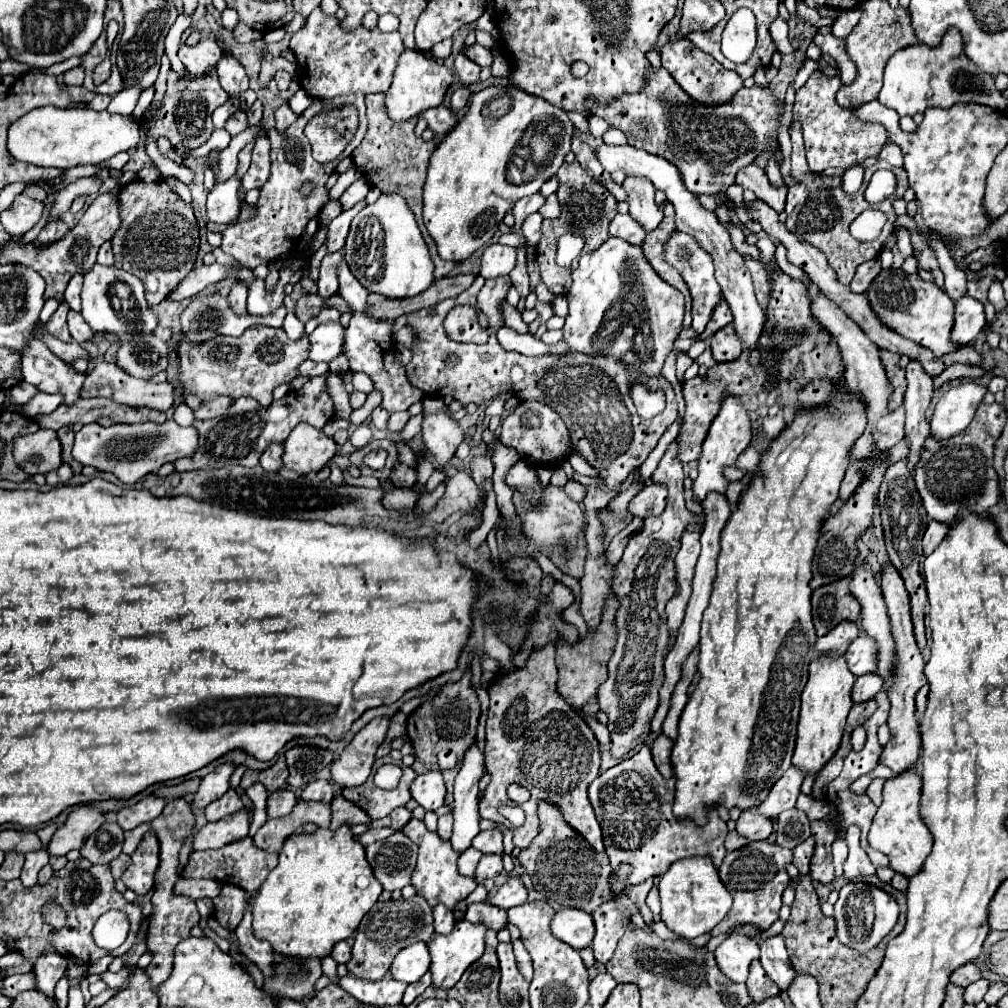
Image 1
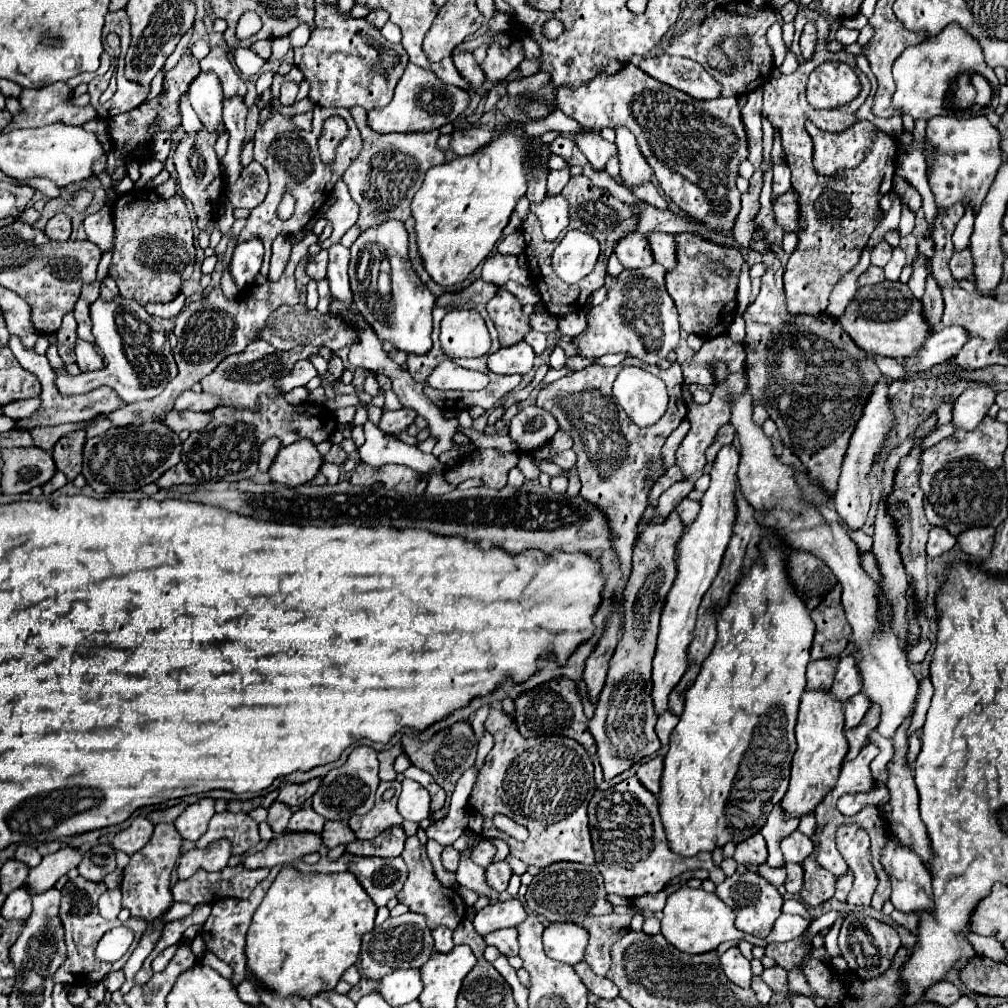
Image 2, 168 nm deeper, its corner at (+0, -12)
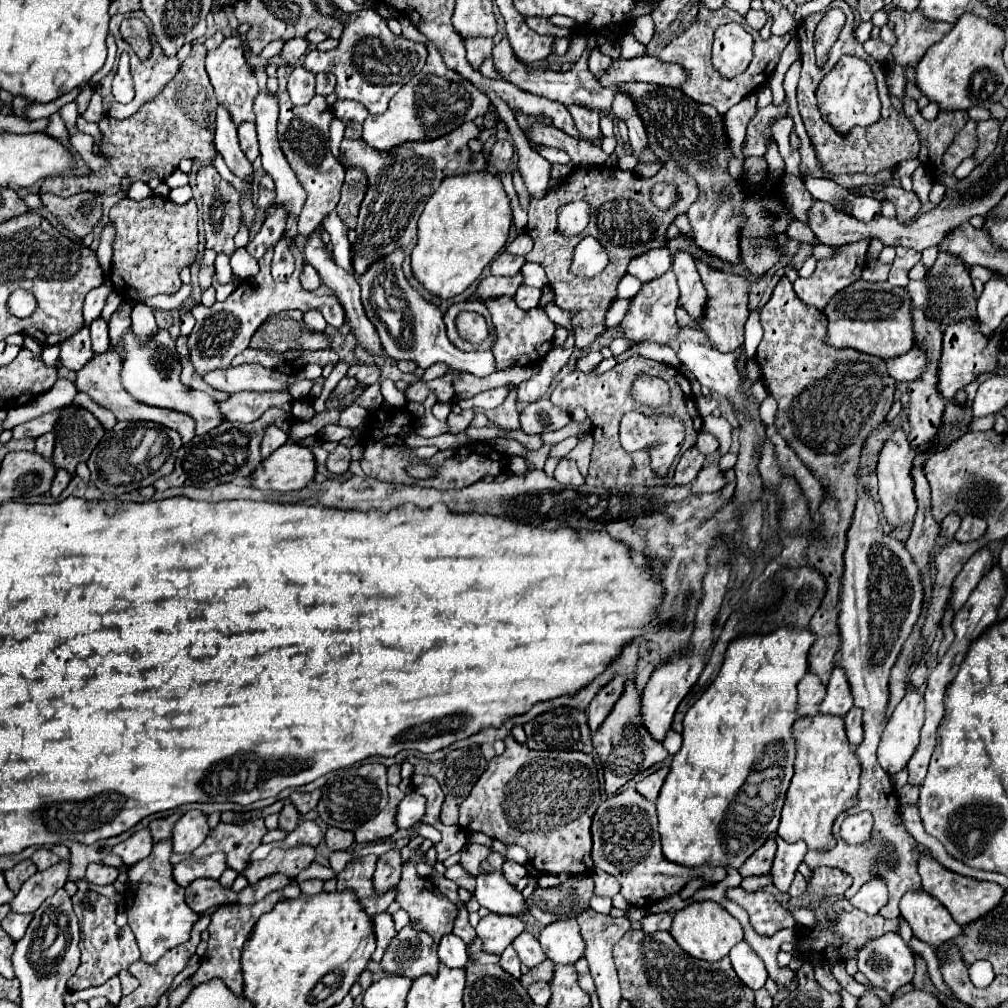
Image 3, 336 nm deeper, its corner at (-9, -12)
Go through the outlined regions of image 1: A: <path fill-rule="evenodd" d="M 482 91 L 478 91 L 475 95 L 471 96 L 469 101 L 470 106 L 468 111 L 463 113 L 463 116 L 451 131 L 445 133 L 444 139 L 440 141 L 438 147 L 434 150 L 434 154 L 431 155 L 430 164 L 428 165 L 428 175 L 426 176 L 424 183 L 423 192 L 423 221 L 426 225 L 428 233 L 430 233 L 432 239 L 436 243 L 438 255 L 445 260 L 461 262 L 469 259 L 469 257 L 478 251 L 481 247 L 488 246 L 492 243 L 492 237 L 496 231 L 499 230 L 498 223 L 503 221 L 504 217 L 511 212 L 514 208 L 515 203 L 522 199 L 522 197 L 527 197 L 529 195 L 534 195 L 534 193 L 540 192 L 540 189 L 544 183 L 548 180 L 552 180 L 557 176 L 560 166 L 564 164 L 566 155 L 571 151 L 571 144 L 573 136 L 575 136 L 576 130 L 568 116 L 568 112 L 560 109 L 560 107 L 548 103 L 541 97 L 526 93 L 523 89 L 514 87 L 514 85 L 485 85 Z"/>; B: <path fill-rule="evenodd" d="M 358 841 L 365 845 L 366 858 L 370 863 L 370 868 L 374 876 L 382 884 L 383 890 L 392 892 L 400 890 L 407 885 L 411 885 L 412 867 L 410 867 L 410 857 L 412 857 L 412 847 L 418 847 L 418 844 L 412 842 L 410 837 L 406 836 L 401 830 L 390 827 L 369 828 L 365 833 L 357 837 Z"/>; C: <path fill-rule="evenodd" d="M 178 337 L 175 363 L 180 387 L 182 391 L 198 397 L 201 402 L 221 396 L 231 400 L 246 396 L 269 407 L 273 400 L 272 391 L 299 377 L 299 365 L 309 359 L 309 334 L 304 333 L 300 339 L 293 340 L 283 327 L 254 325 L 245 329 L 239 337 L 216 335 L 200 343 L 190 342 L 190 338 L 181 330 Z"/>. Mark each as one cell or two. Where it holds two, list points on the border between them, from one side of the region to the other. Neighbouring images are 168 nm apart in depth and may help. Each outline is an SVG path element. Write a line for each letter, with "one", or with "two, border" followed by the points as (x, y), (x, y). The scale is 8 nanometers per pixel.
A: one
B: two, border (397, 831), (390, 836), (375, 840), (365, 846)
C: one

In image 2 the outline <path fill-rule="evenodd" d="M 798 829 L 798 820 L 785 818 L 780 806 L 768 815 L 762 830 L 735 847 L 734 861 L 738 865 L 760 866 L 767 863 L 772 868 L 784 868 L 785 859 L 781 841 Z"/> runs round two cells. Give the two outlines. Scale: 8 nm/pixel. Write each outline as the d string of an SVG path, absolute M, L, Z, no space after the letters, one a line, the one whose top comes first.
M780 806L774 807L774 810L768 815L766 824L762 826L760 831L767 846L767 866L784 868L785 859L781 851L781 841L797 829L798 820L785 818L782 808Z
M760 832L752 835L746 841L743 841L742 844L738 844L735 847L734 861L738 865L756 865L760 866L763 863L766 863L768 851L765 839Z

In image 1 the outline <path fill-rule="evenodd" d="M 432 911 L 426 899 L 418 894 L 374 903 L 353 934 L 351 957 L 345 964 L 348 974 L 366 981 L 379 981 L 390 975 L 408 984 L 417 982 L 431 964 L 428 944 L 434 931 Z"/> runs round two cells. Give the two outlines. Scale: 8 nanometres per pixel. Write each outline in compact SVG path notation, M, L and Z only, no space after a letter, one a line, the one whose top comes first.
M418 894L374 903L353 934L351 957L345 964L348 974L366 981L379 981L388 976L394 957L403 947L418 941L431 942L434 931L432 911L426 899Z
M424 941L403 947L394 957L389 975L406 983L417 982L429 970L431 955Z

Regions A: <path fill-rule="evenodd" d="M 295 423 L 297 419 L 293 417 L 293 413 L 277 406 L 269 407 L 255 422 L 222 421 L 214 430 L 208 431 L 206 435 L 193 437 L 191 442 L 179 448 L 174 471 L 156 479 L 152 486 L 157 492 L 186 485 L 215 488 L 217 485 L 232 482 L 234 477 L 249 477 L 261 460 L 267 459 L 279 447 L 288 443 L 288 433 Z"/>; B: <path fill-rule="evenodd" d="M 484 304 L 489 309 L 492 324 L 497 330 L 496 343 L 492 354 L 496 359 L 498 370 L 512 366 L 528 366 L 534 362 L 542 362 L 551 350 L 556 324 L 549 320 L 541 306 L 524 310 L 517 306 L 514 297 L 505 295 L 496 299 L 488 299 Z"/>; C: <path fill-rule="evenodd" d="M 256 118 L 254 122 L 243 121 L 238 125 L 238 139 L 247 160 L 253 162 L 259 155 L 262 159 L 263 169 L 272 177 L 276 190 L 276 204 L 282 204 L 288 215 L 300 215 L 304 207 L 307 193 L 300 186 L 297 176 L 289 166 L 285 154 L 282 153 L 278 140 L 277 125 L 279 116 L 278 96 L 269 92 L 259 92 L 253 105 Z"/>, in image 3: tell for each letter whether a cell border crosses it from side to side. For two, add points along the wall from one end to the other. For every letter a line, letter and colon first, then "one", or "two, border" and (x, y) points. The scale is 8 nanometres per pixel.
A: two, border (287, 434), (278, 426), (270, 426), (263, 433), (260, 441), (259, 454), (262, 459)
B: one
C: two, border (254, 121), (257, 138), (260, 154)

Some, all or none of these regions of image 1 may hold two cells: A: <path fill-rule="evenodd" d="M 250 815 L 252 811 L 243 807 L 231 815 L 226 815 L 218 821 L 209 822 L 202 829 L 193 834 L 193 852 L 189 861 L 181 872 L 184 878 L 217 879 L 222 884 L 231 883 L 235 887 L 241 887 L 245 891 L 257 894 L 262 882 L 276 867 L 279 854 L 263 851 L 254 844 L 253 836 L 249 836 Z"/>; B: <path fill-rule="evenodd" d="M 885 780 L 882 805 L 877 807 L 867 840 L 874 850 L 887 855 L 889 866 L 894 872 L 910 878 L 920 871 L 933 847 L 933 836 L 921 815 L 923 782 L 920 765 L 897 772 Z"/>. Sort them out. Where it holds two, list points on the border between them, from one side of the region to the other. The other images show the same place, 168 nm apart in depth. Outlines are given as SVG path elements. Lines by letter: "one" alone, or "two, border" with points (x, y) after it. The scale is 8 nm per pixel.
A: two, border (248, 836), (235, 839), (217, 848), (193, 850)
B: one

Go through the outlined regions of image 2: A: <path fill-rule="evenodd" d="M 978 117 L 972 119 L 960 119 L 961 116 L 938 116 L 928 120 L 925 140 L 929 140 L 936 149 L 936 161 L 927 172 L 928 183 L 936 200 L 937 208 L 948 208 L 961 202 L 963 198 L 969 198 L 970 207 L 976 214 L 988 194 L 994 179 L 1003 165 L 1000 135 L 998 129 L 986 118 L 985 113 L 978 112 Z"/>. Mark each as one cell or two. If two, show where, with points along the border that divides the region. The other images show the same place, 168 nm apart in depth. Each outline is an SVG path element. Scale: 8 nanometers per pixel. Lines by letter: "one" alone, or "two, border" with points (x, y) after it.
A: one

